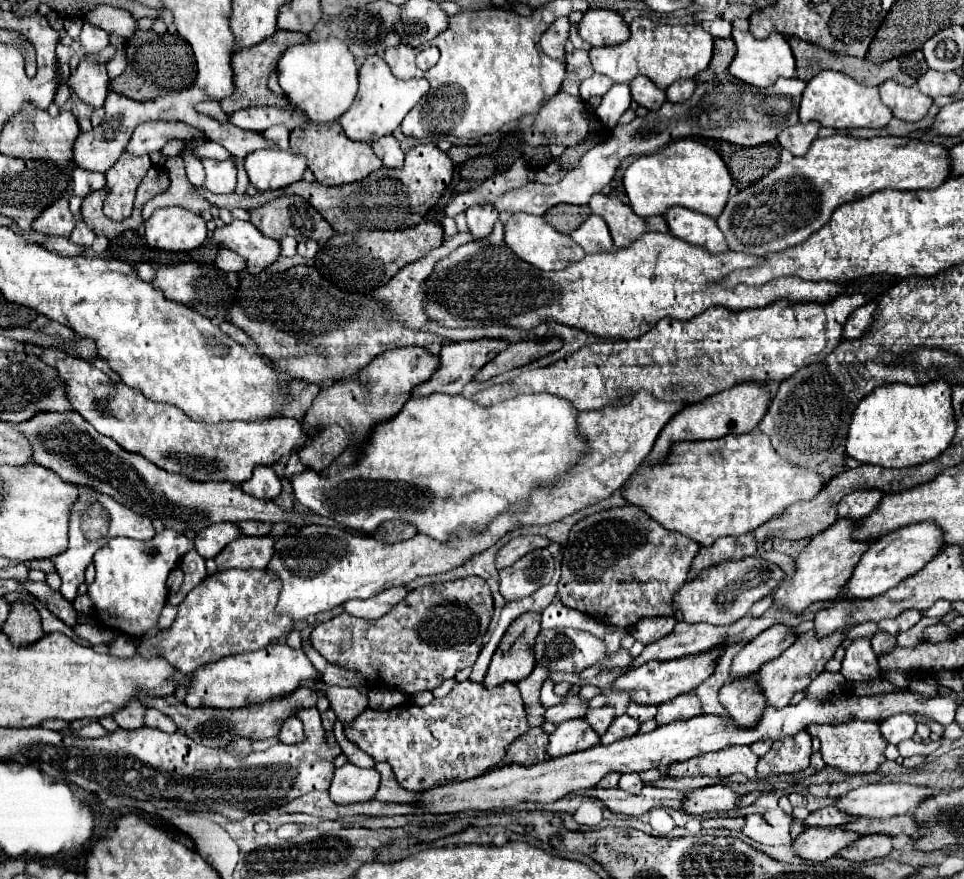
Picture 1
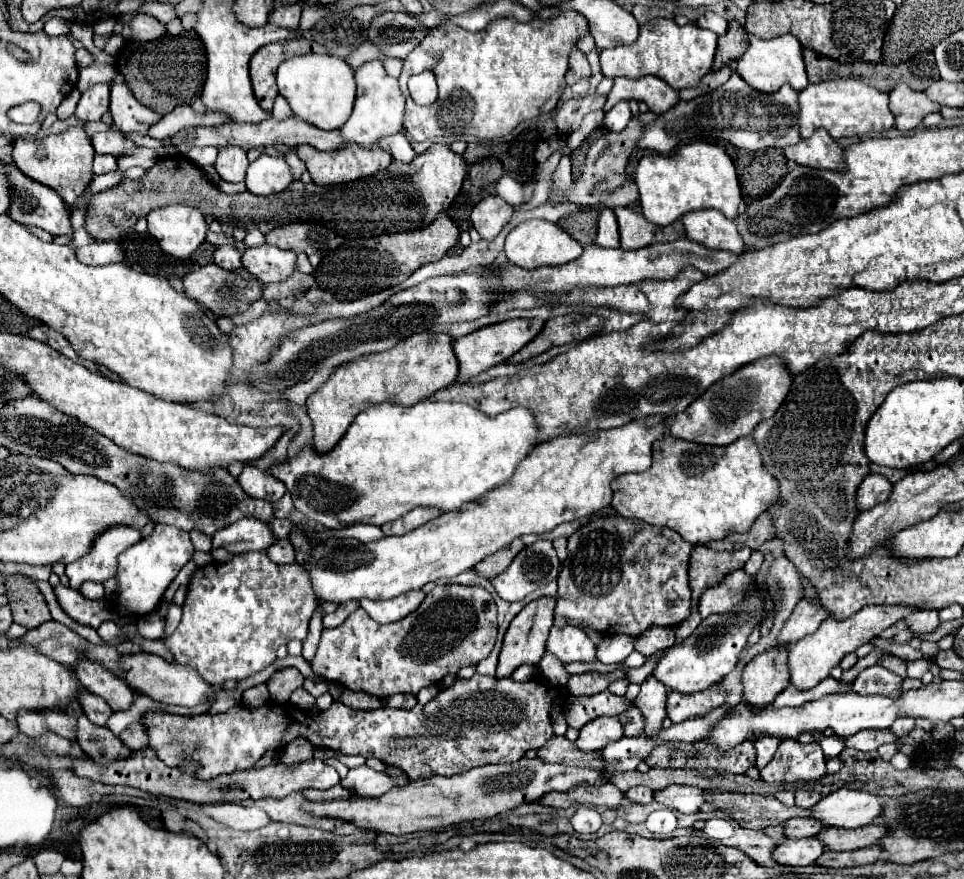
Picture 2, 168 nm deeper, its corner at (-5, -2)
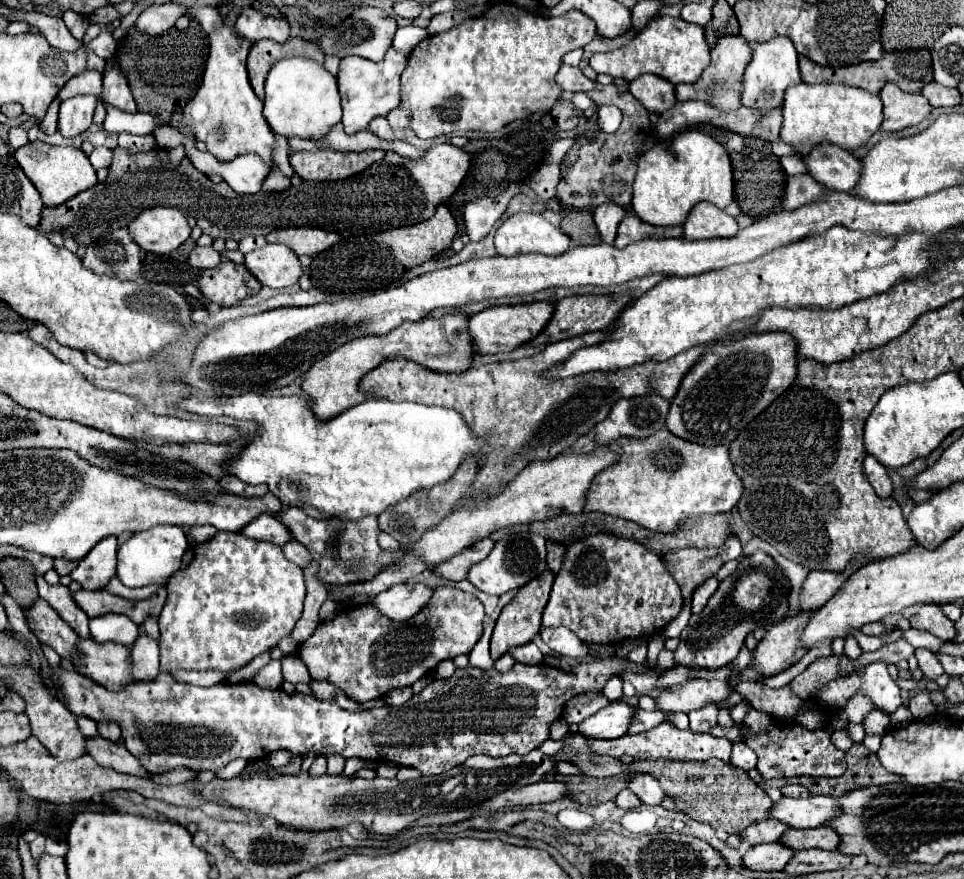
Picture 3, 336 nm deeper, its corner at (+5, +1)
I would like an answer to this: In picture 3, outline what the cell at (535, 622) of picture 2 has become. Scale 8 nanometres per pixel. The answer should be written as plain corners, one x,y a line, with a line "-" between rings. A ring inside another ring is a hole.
546,570
544,574
540,574
538,578
528,582
524,588
520,588
516,598
508,606
504,606
502,614
496,620
496,628
494,628
492,642
490,642
492,660
498,660
502,654
506,654
514,646
530,644
532,638
540,632
540,628
542,628
542,610
544,610
544,606
548,602
548,596
550,596
550,590
552,590
552,582
554,582
554,574

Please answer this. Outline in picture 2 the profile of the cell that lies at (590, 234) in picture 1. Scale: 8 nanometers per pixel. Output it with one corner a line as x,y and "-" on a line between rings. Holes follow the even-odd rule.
604,209
600,213
598,221
598,235
596,235
596,245
600,247
620,247
620,235
618,235
618,221
612,209

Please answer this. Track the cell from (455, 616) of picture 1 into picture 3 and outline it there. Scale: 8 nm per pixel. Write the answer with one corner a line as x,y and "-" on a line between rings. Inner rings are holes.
436,586
430,602
404,622
392,622
368,604
340,610
332,620
318,624
316,632
300,644
298,656
308,666
312,680
328,680
352,700
368,702
394,688
412,686
442,660
470,654
482,628
484,606
474,594
454,586

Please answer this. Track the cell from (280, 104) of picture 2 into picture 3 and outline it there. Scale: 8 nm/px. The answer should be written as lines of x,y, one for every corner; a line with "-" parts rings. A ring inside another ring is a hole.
274,134
274,138
276,138
276,148
274,148
274,154
272,154
272,158
274,158
274,162
276,162
276,166
286,174
286,176
292,176
294,174
294,168
290,166
290,162
288,162
288,142
286,142
286,138
284,136
280,136
280,134

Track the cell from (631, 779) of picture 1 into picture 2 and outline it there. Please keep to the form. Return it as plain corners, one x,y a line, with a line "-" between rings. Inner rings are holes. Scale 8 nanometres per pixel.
632,787
630,791
626,791
626,797
628,801
632,803
640,803
640,805
646,805
654,799
654,793
648,789
648,787

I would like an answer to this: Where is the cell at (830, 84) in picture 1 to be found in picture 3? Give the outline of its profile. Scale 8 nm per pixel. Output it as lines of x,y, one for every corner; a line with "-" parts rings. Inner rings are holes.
800,82
786,90
782,104
782,130
780,138
796,148
808,150
818,142
832,142
840,148
854,150
870,140
882,124
882,100
848,84
806,84

